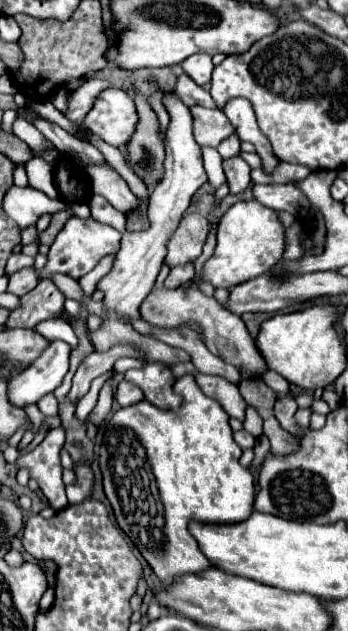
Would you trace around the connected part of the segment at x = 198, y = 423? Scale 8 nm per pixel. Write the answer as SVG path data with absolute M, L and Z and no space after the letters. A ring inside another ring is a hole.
M184 375L176 381L174 385L174 391L180 393L184 397L184 403L178 411L160 411L156 409L152 403L148 401L140 401L132 407L124 407L120 411L116 411L108 423L104 425L104 439L100 443L100 449L98 449L98 463L100 463L100 469L102 469L102 475L104 475L104 493L114 509L114 515L116 515L116 521L120 525L120 529L130 537L130 541L138 547L138 551L142 553L142 557L148 561L148 565L152 567L152 571L158 575L160 583L162 585L170 585L176 577L180 575L186 575L186 573L198 573L198 571L206 571L206 569L212 569L214 563L208 561L200 549L198 549L198 543L196 539L188 533L188 523L190 521L198 521L198 523L214 523L214 525L224 525L224 523L240 523L244 519L248 519L254 511L254 495L256 495L256 489L254 489L254 477L252 473L242 467L238 463L240 455L242 455L242 449L236 445L236 441L232 439L232 429L230 429L230 423L228 423L228 413L222 409L222 405L218 405L218 401L206 397L200 387L196 385L194 377L190 375Z

